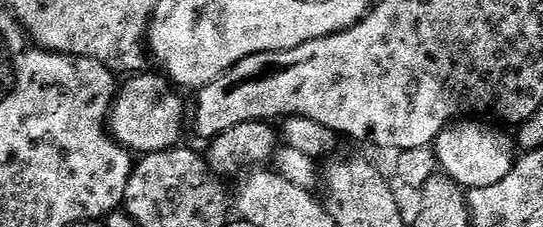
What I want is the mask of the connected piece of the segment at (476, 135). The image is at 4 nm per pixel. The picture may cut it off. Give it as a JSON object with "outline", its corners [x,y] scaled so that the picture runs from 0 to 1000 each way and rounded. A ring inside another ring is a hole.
{"outline":[[[845,529],[810,581],[807,621],[799,630],[797,674],[807,674],[807,714],[812,762],[823,767],[834,802],[860,841],[877,828],[899,828],[906,811],[921,811],[928,775],[947,731],[950,626],[924,573],[915,573],[915,551],[897,546],[888,529]]]}

